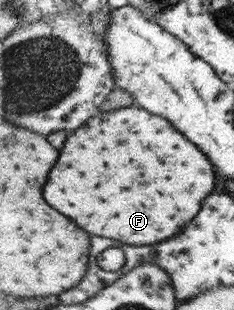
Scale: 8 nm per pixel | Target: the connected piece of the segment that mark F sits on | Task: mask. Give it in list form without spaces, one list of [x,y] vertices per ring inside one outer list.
[[[131,105],[102,113],[69,137],[61,155],[61,165],[57,165],[47,185],[49,203],[77,221],[85,231],[127,245],[155,245],[181,233],[203,211],[205,199],[215,191],[217,179],[211,159],[171,121],[151,115],[147,109]]]

